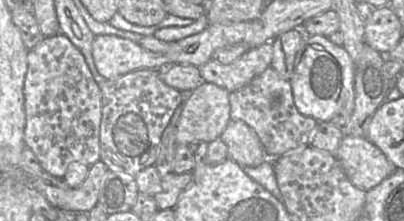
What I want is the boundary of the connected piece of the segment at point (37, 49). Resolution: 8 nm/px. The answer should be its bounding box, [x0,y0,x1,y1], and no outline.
[23,34,101,178]

